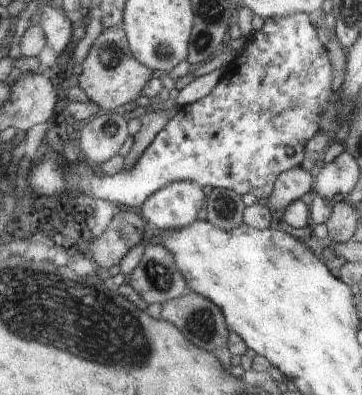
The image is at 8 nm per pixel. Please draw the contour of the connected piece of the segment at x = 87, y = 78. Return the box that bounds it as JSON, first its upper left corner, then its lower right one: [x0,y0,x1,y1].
[76,24,154,113]

